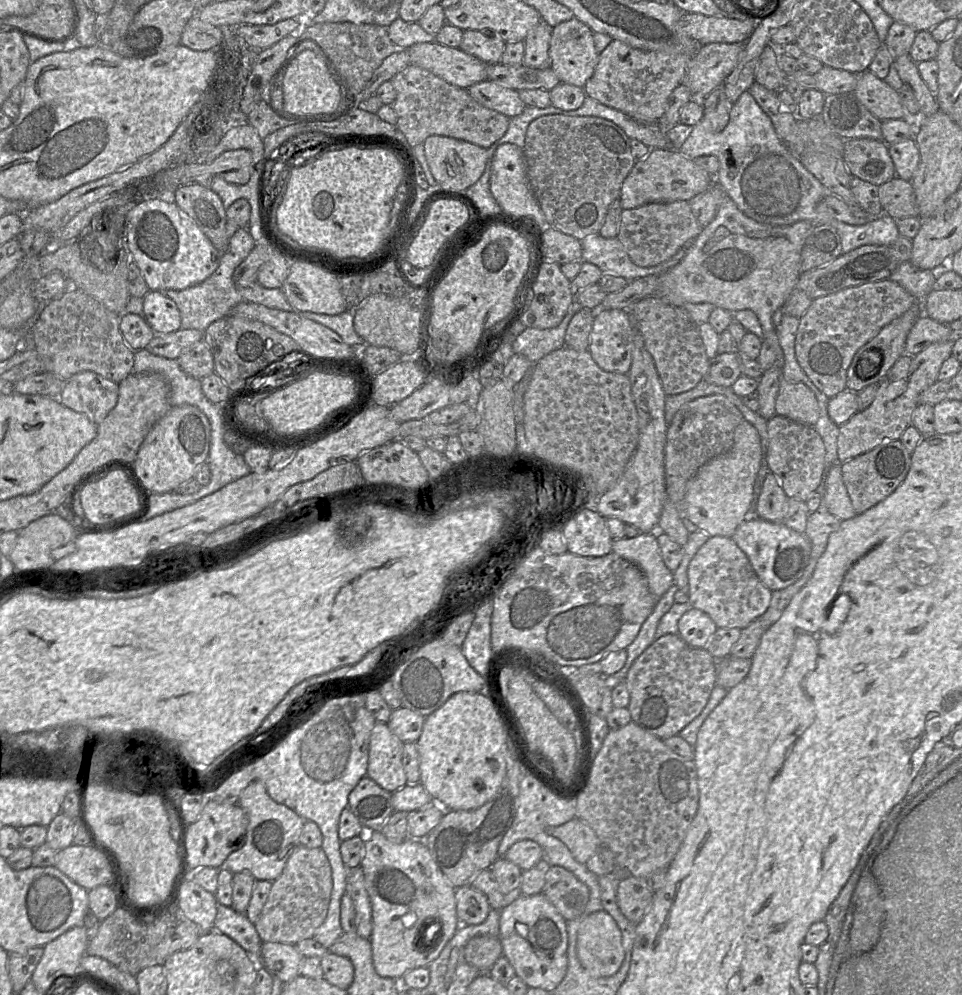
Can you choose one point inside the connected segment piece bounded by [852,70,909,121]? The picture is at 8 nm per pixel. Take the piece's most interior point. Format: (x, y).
(876, 95)

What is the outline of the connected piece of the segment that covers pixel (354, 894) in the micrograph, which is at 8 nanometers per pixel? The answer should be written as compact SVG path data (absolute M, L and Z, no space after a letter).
M359 866L348 869L347 891L356 910L356 935L370 939L372 934L372 905L366 889L365 877Z

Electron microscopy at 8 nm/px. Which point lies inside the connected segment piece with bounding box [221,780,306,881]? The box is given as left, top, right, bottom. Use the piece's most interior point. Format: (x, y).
(273, 832)

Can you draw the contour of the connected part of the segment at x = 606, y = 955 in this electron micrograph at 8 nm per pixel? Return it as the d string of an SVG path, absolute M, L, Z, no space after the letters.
M604 910L584 917L577 937L581 966L593 977L617 973L623 960L622 934L614 918Z

